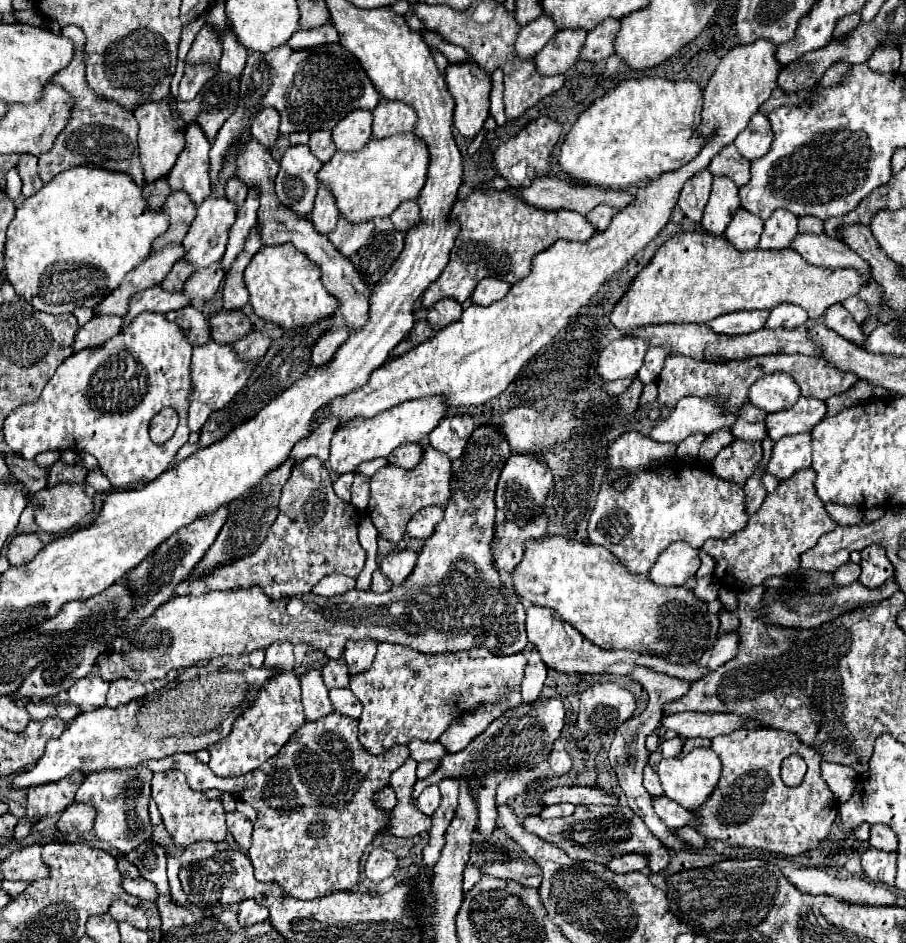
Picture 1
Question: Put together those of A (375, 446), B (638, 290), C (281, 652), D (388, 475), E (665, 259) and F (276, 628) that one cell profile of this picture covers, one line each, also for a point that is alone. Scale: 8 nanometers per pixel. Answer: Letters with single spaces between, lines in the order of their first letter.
A
B E
C
D
F

